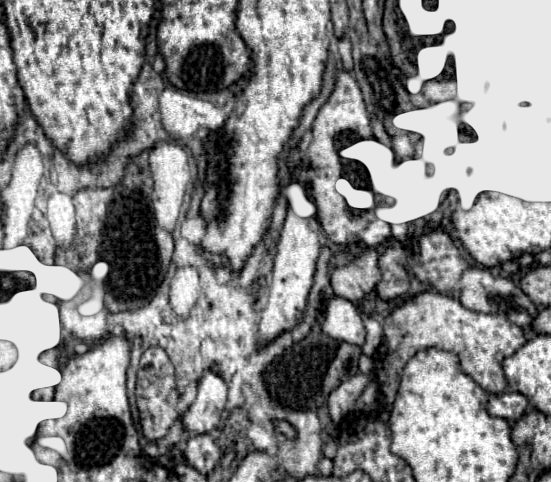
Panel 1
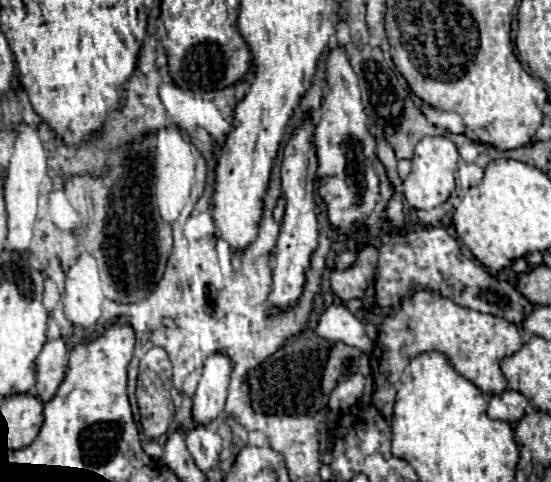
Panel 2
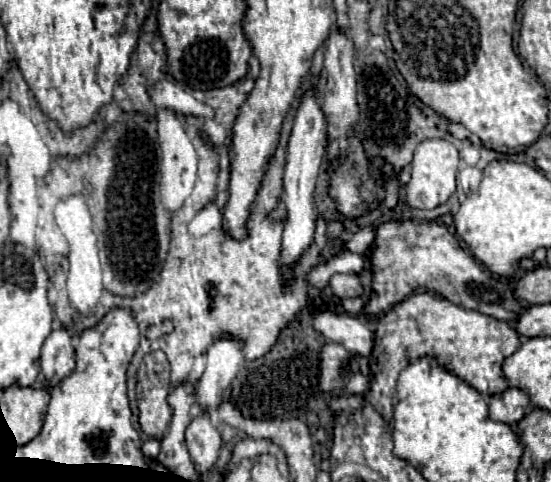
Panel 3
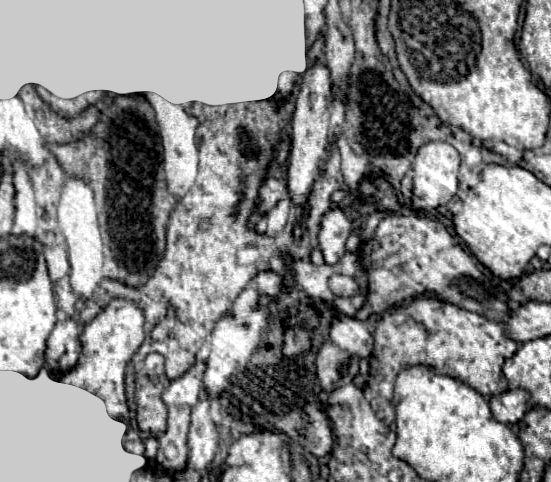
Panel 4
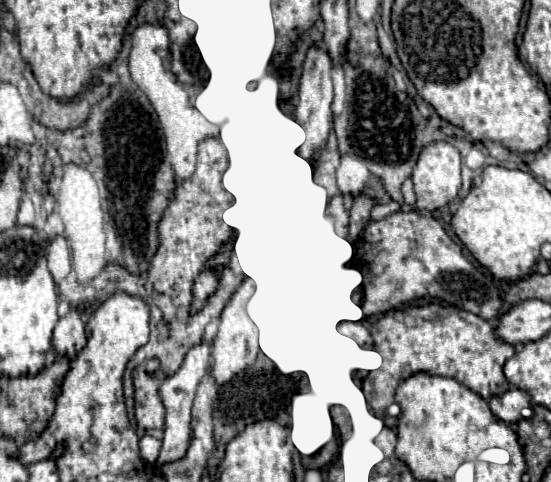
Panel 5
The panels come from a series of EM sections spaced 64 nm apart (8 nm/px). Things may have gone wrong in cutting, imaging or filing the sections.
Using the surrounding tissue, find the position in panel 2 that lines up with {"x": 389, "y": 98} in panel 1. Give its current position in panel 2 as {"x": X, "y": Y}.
{"x": 389, "y": 98}

